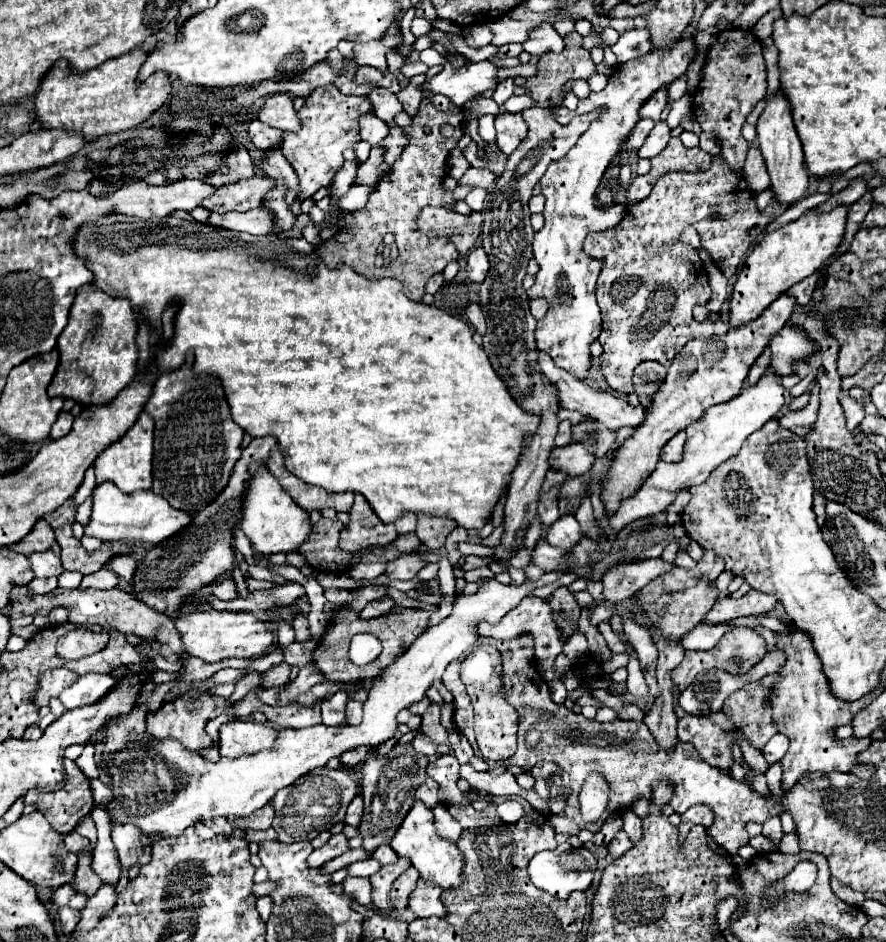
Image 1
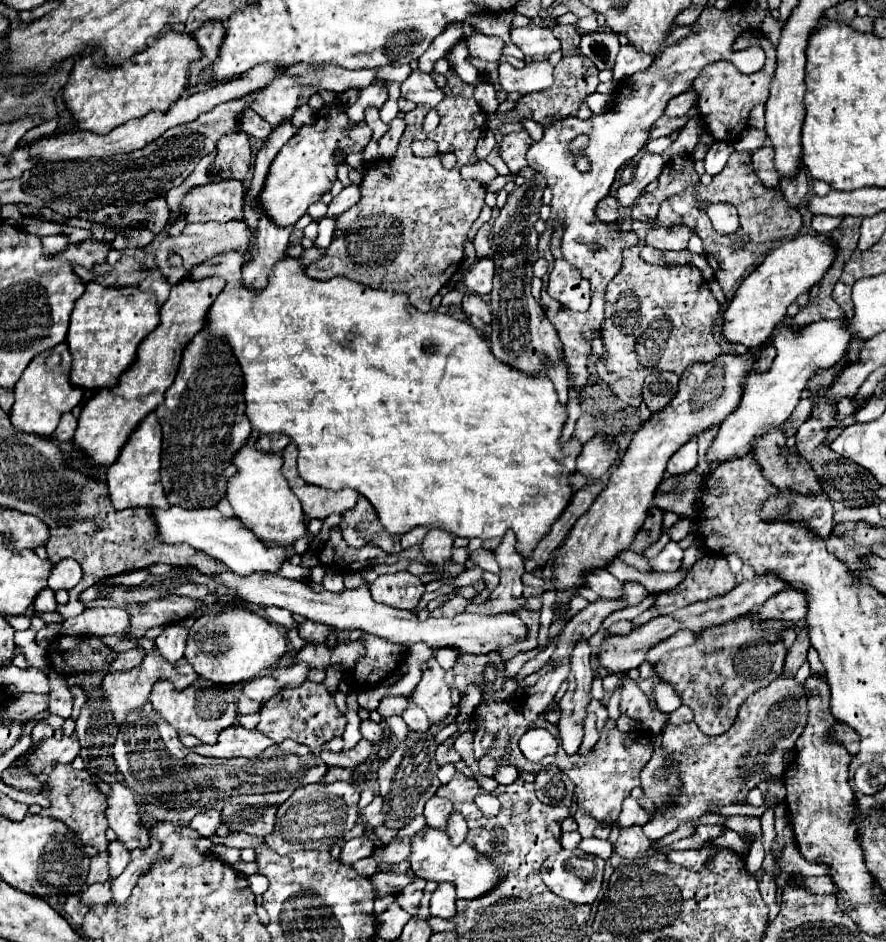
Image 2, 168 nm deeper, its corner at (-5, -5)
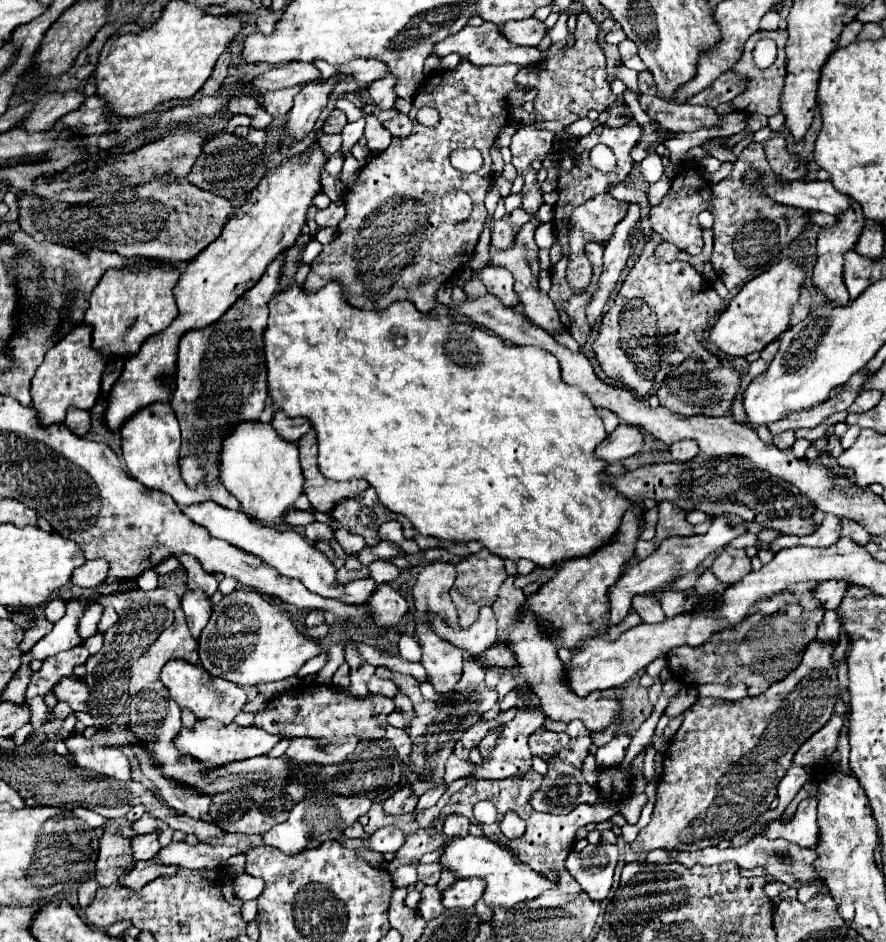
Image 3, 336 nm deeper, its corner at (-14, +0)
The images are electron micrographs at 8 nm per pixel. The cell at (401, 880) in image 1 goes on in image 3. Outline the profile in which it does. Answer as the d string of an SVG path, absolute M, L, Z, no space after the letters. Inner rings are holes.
M424 886L422 888L422 898L418 902L418 910L424 920L432 920L444 912L444 906L440 904L442 894L436 886Z

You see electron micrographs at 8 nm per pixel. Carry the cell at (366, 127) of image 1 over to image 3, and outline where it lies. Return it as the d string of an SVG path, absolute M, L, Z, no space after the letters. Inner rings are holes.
M388 74L382 80L376 80L368 86L368 94L372 98L372 102L380 108L380 110L390 110L394 106L396 94L394 94L394 84L396 84L396 76Z

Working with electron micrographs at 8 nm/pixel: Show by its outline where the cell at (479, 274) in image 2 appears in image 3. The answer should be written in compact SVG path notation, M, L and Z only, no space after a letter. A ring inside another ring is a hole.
M484 266L482 270L474 272L474 278L484 282L488 292L498 296L506 306L518 304L518 296L512 288L512 284L514 284L512 274L508 274L508 270L504 270L502 266Z

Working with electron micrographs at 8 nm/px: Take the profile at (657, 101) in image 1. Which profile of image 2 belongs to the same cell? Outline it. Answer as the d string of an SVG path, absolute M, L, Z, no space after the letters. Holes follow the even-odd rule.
M691 89L691 93L687 91L687 93L683 93L683 95L677 95L675 99L671 99L671 103L667 105L667 111L665 111L665 115L669 115L669 117L681 117L681 115L685 115L693 105L695 105L695 101L697 101L697 91L693 91Z

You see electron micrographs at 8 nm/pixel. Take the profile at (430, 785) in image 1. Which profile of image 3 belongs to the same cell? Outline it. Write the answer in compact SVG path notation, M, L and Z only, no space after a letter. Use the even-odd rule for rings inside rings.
M448 814L448 818L444 820L444 836L446 838L462 838L468 834L468 826L470 826L470 820L460 816L460 814Z

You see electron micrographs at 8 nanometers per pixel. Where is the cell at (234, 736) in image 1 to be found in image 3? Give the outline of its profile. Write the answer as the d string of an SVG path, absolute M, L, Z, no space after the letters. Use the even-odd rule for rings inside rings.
M204 720L204 722L196 722L196 726L192 729L182 728L174 742L180 748L180 754L190 754L196 760L200 760L206 768L214 768L214 766L220 766L224 762L246 760L252 756L266 754L280 742L280 736L274 736L258 726L246 728L246 726L238 726L234 722L230 726L222 726L222 724L216 724L212 720Z

